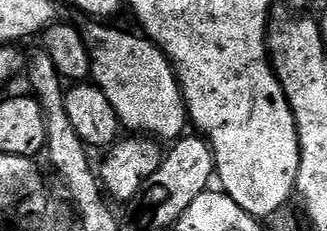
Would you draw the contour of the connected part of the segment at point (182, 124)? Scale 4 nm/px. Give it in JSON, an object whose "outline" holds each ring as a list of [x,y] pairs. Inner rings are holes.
{"outline":[[[88,22],[88,25],[83,25],[82,28],[92,63],[91,79],[96,87],[102,90],[102,94],[106,94],[106,98],[110,98],[110,106],[114,106],[121,125],[129,133],[143,134],[161,142],[179,140],[181,136],[185,135],[190,121],[188,119],[188,107],[184,104],[184,95],[179,82],[176,81],[176,69],[164,55],[164,51],[151,40],[140,34],[135,36],[132,32],[111,28],[108,24],[111,23]]]}

